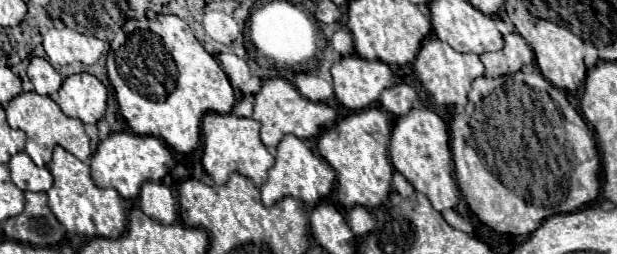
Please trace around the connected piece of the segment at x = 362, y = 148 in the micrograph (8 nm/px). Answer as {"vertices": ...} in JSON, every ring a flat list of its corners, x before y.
{"vertices":[[369,107,351,112,319,137,317,149,337,173,337,197,343,207,351,209,355,205,361,205,373,209,389,197,391,177,395,171,387,153,391,125,393,119,389,113,377,107]]}

